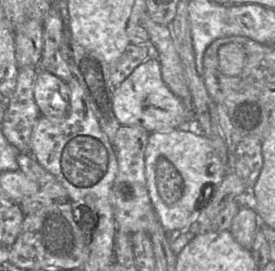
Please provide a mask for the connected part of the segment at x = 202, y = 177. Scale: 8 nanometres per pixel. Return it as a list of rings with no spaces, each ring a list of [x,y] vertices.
[[[183,126],[170,131],[150,133],[145,150],[145,177],[152,205],[167,232],[189,230],[196,223],[197,210],[204,197],[218,186],[228,166],[211,141],[203,134],[195,134]]]

